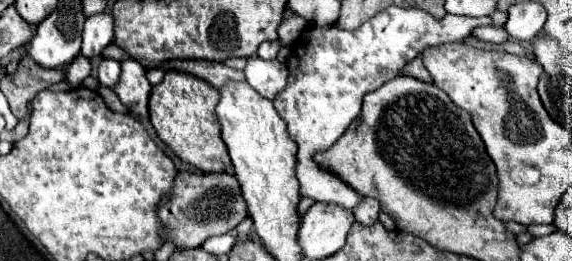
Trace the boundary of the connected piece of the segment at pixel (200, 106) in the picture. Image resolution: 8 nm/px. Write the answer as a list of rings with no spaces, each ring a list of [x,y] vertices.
[[[167,70],[165,78],[151,88],[149,114],[157,136],[187,164],[201,172],[225,172],[231,166],[227,146],[221,138],[221,124],[215,114],[219,102],[219,90],[193,78],[191,74],[177,74],[177,70]]]

